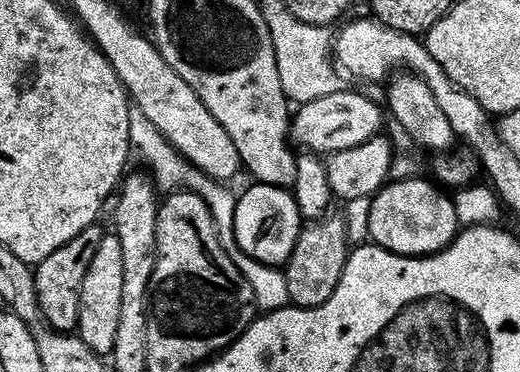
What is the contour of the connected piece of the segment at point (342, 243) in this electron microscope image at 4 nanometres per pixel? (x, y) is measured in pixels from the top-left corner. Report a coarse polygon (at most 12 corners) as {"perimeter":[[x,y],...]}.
{"perimeter":[[307,222],[284,264],[290,303],[319,307],[346,264],[346,223]]}

